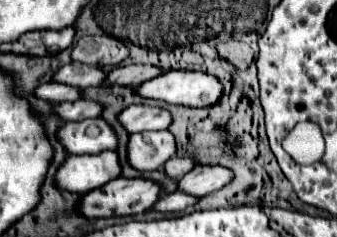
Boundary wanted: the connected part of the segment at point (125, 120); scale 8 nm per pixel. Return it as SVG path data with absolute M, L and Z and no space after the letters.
M129 105L117 115L117 119L131 135L151 129L169 129L171 125L171 115L165 109L149 105Z

